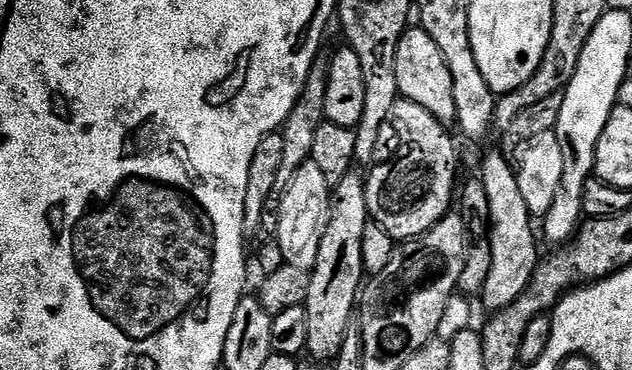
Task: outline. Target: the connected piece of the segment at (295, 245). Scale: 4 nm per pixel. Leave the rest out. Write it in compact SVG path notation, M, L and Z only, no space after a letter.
M310 161L303 163L286 189L274 236L275 242L280 244L285 263L294 265L294 269L311 272L312 266L318 261L318 245L322 245L322 233L326 233L329 213L330 184L326 177L322 177L322 169L318 169L318 165Z

